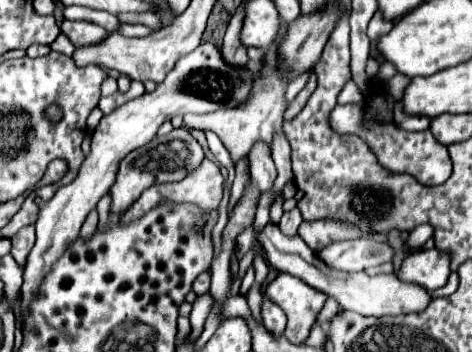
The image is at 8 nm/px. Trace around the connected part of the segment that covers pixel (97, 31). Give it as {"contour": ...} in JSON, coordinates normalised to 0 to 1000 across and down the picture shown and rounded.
{"contour":[[[136,60],[131,94],[140,94],[161,134],[208,128],[229,105],[229,88],[220,77],[182,60]]]}

